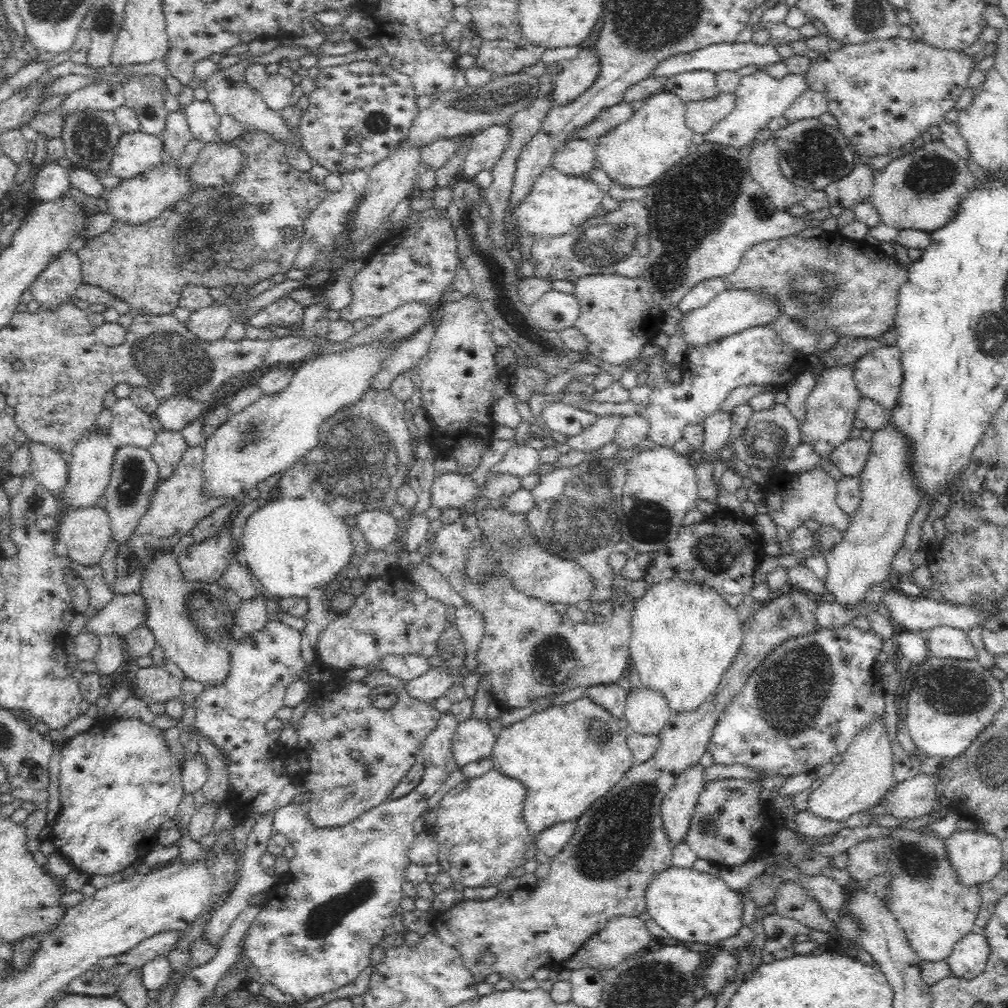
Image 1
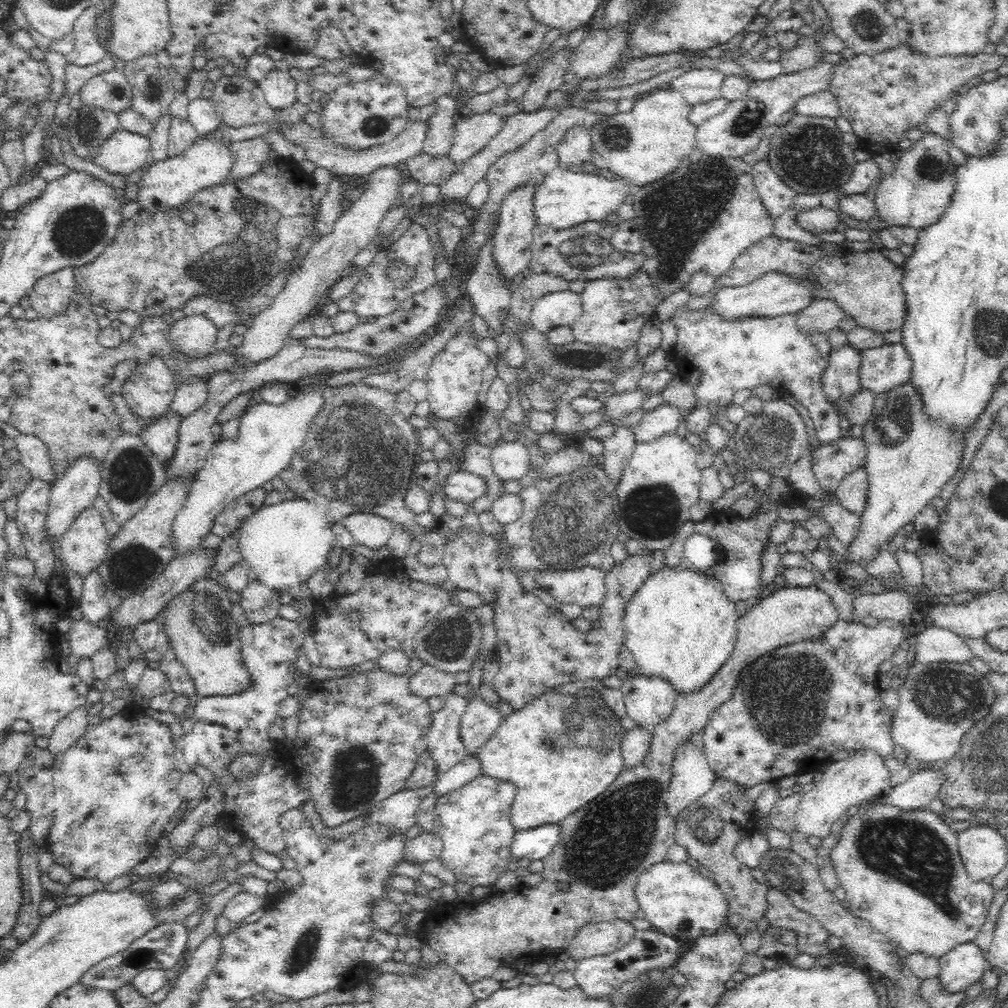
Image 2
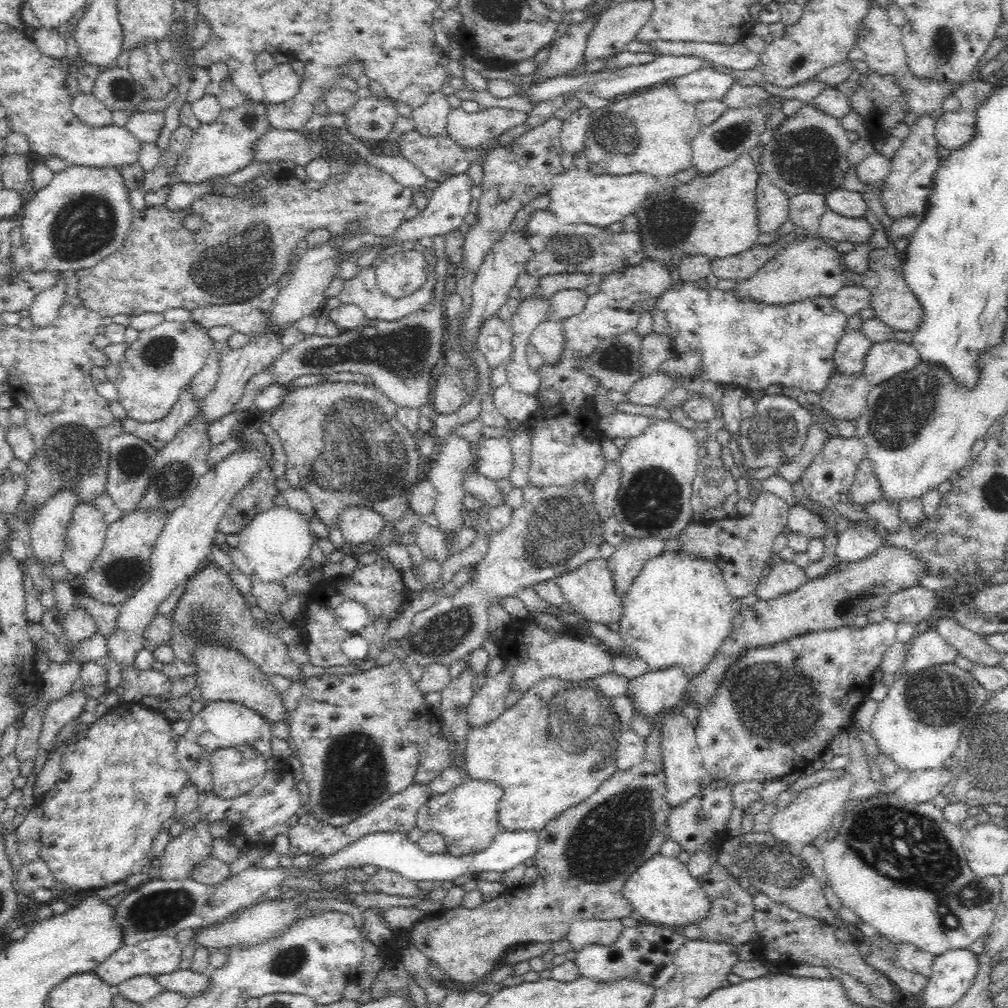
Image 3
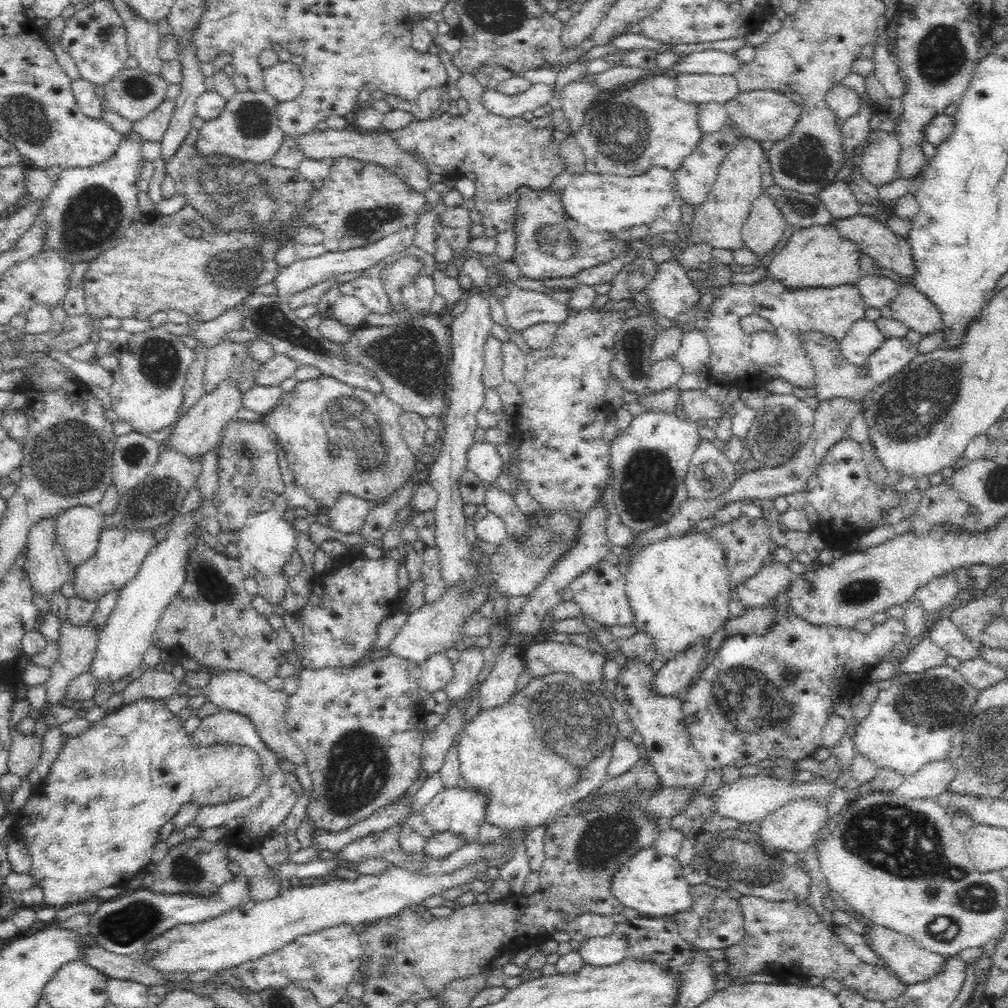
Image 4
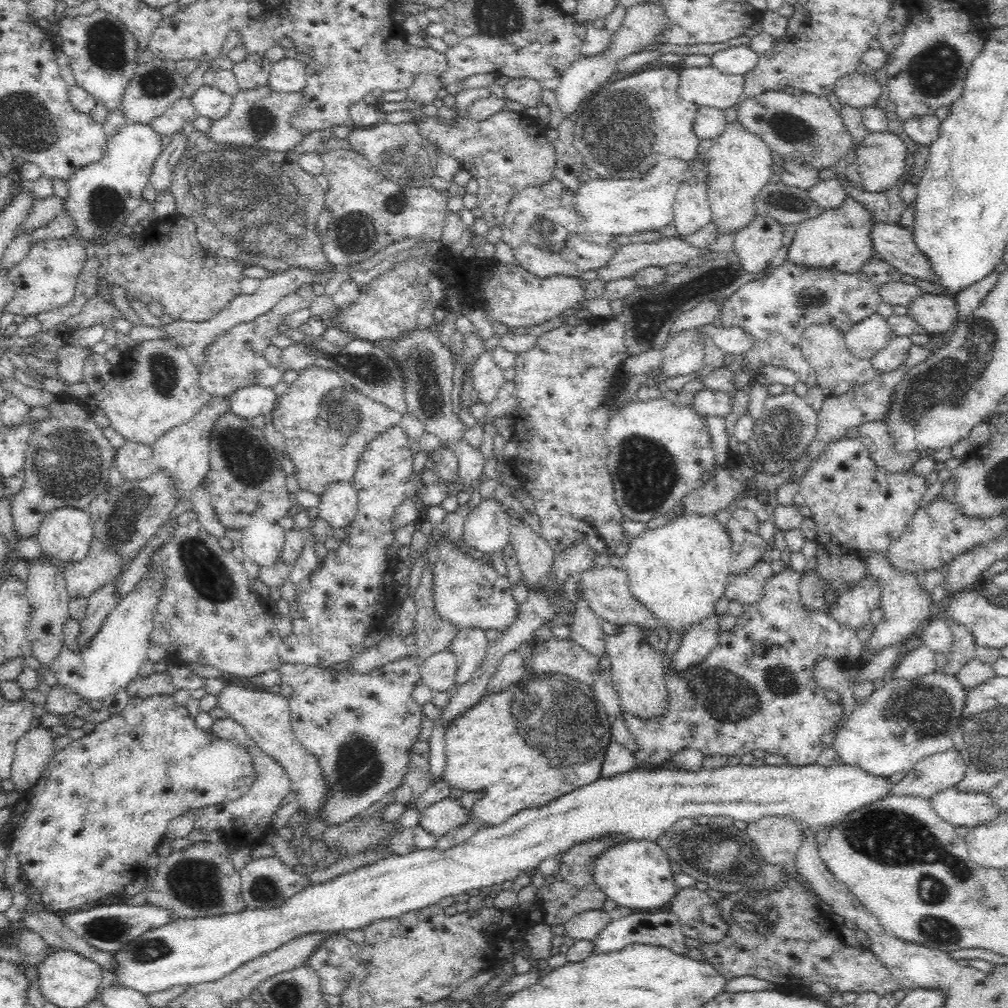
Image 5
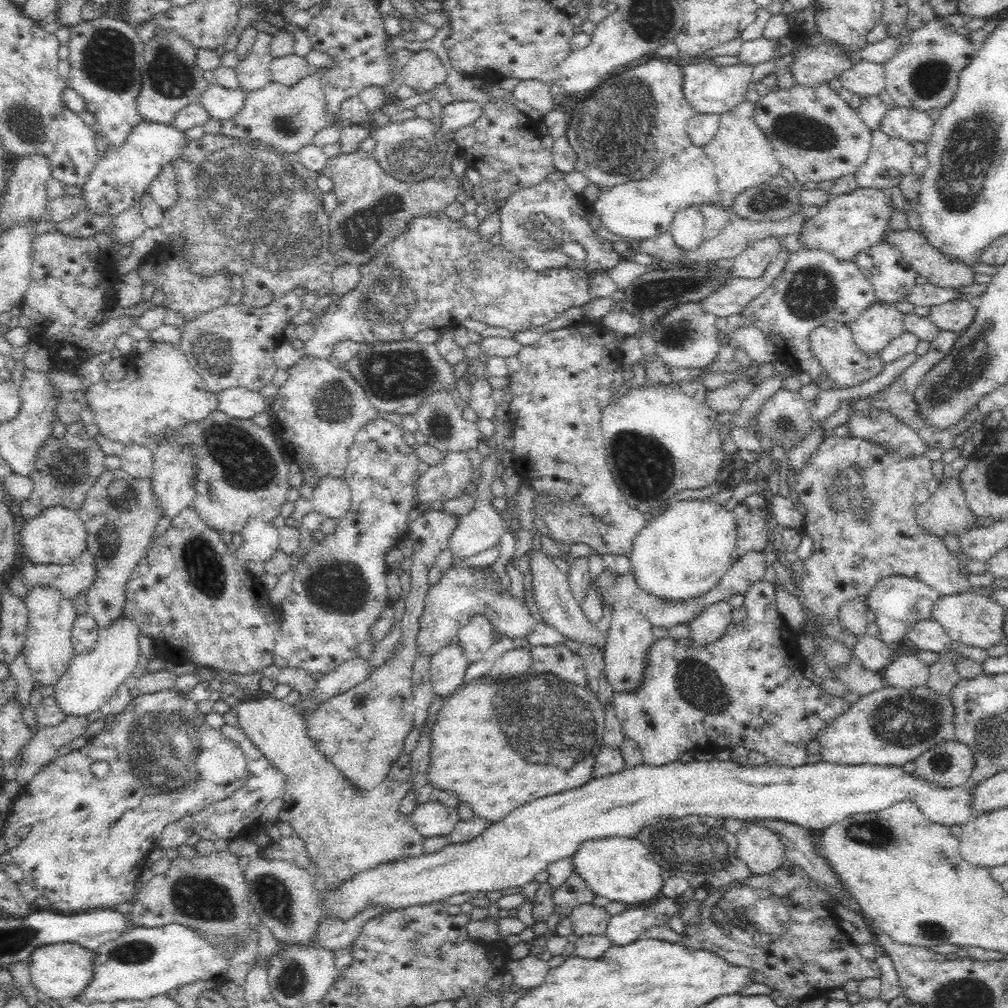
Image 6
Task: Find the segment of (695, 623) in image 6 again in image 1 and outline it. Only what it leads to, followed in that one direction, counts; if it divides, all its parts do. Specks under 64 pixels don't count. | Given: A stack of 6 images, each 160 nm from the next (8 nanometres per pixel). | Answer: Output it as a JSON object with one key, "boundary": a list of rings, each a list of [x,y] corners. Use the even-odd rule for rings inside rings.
{"boundary":[[[635,683],[632,692],[627,693],[623,715],[629,731],[657,735],[672,716],[668,704],[662,691],[654,691]]]}

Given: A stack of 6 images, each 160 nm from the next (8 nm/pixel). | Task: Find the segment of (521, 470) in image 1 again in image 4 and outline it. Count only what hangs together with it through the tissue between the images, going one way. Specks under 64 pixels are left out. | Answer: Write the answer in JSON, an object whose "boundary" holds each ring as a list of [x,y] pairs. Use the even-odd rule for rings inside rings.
{"boundary":[[[485,440],[474,442],[468,448],[466,461],[468,462],[466,469],[474,473],[484,484],[494,484],[502,472],[503,461],[499,456],[498,448]]]}

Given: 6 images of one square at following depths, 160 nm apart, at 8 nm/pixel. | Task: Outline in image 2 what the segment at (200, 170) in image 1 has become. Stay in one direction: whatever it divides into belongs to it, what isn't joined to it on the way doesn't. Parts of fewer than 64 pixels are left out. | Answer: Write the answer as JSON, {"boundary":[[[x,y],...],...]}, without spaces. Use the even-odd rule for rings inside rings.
{"boundary":[[[262,137],[232,142],[228,149],[234,153],[234,164],[227,180],[238,180],[254,175],[270,156],[271,145]]]}

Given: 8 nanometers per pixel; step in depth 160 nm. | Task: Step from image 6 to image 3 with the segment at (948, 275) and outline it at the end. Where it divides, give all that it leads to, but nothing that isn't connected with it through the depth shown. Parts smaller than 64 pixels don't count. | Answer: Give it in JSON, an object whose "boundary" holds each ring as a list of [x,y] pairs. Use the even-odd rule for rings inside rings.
{"boundary":[[[827,208],[820,218],[819,237],[821,239],[832,239],[838,243],[848,241],[853,244],[866,244],[873,234],[874,230],[865,217],[846,218]]]}

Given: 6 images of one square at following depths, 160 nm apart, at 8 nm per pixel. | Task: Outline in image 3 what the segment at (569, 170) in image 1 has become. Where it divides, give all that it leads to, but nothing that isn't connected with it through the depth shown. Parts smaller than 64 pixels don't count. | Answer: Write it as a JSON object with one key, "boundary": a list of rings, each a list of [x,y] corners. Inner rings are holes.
{"boundary":[[[586,105],[576,108],[569,119],[563,120],[560,134],[562,150],[570,154],[583,151],[586,127],[590,121],[591,110]]]}

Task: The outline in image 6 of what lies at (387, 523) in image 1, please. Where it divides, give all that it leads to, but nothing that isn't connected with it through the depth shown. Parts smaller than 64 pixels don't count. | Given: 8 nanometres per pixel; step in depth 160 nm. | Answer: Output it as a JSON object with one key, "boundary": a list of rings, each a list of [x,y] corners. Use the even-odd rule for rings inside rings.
{"boundary":[[[324,476],[314,488],[310,502],[313,511],[337,521],[350,510],[351,491],[342,478]]]}

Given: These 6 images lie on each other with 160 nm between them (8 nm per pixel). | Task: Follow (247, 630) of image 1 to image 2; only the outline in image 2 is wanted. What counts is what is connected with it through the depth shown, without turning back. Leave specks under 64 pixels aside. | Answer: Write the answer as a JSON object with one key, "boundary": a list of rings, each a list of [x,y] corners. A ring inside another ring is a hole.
{"boundary":[[[253,580],[241,592],[240,604],[245,612],[245,624],[258,624],[270,622],[278,616],[282,599],[278,591]]]}

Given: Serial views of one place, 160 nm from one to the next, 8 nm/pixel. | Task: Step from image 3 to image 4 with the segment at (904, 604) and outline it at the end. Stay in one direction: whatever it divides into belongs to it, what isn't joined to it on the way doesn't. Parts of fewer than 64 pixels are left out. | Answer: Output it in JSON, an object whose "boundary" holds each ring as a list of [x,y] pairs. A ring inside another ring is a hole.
{"boundary":[[[954,572],[947,573],[934,580],[930,580],[928,584],[922,586],[914,592],[914,596],[910,601],[914,601],[916,605],[922,605],[924,612],[934,613],[949,605],[954,597],[961,593],[962,589],[958,582],[955,582]]]}

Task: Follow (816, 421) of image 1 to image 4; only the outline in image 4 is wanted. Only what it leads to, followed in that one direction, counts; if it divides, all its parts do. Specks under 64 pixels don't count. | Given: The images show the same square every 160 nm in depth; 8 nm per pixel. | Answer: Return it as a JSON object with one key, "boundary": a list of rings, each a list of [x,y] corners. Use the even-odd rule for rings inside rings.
{"boundary":[[[858,320],[839,342],[840,351],[848,359],[848,362],[861,367],[868,357],[884,344],[886,339],[874,321]]]}

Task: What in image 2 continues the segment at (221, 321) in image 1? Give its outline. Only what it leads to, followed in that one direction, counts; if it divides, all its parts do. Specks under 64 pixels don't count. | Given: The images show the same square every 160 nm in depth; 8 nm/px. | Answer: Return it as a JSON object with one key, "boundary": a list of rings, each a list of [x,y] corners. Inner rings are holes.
{"boundary":[[[203,314],[174,321],[167,332],[167,341],[173,350],[189,358],[204,358],[215,350],[218,328]]]}

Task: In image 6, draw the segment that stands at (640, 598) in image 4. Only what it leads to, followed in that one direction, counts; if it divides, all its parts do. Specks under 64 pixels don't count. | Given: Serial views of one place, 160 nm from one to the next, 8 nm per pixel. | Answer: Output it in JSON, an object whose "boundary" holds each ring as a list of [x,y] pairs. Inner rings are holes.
{"boundary":[[[708,499],[672,501],[653,513],[653,517],[645,522],[644,528],[638,531],[628,554],[633,578],[636,585],[649,595],[668,601],[687,601],[699,597],[721,582],[722,576],[730,570],[736,541],[736,518],[725,505]]]}

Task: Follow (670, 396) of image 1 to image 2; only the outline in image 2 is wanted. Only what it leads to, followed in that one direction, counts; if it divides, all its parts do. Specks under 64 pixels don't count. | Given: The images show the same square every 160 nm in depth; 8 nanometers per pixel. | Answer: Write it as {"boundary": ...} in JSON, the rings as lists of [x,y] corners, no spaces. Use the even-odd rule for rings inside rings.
{"boundary":[[[707,303],[702,309],[690,310],[680,306],[670,321],[675,326],[676,343],[670,351],[678,367],[678,375],[694,387],[696,402],[689,409],[706,407],[709,403],[727,405],[738,390],[752,390],[768,384],[784,392],[808,409],[816,428],[820,445],[841,438],[842,426],[836,409],[830,405],[822,391],[822,374],[832,351],[828,334],[812,331],[800,333],[795,314],[777,317],[752,317],[728,322],[714,313]],[[662,404],[654,410],[646,411],[641,421],[632,426],[636,443],[654,442],[664,434],[676,434],[680,422],[684,420],[675,406]]]}

